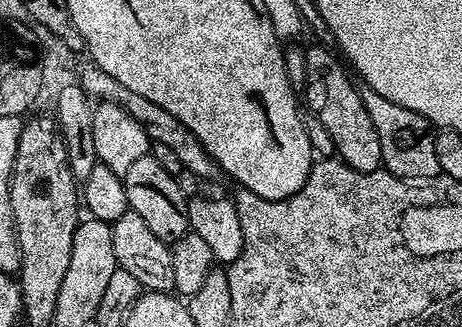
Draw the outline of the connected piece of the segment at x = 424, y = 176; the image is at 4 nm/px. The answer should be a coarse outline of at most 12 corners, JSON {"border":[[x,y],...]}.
{"border":[[371,86],[358,91],[397,178],[439,177],[430,121]]}

